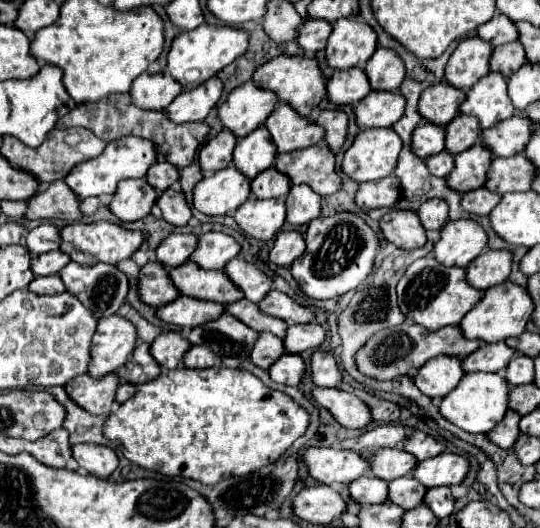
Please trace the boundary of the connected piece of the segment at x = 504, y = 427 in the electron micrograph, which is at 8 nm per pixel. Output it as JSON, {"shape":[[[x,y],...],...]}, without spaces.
{"shape":[[[509,409],[507,417],[503,417],[503,421],[495,425],[491,433],[485,433],[485,435],[491,437],[491,443],[499,445],[501,449],[511,449],[515,445],[515,439],[519,437],[519,421],[521,421],[521,415]]]}

